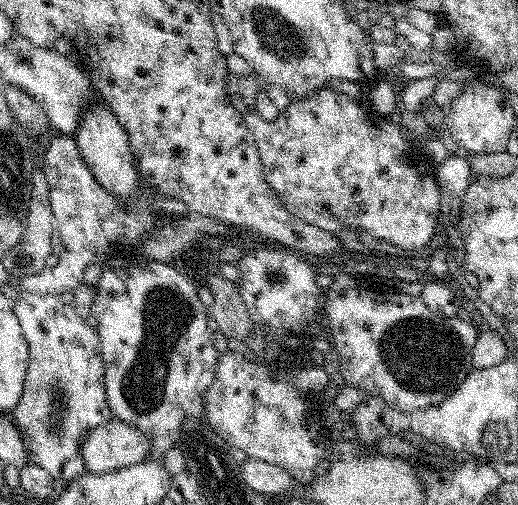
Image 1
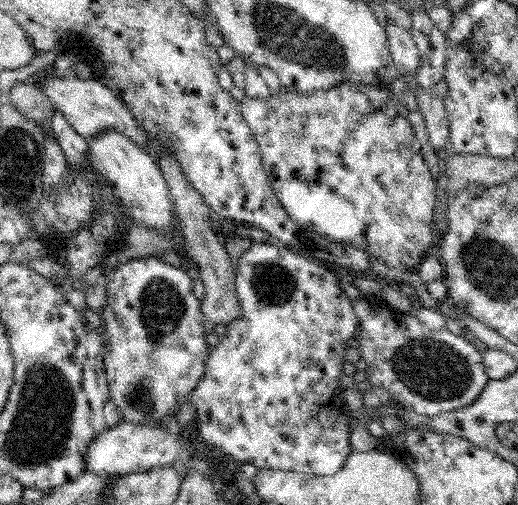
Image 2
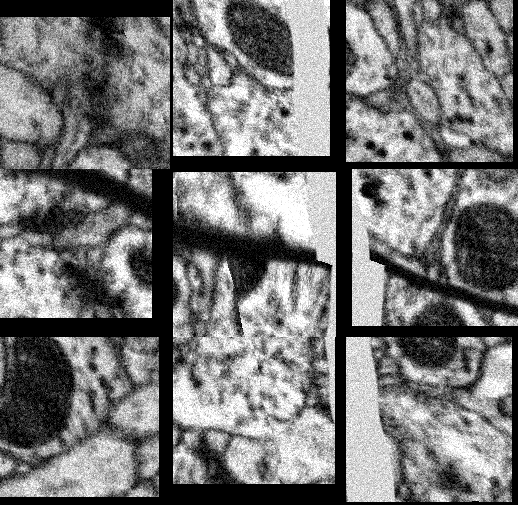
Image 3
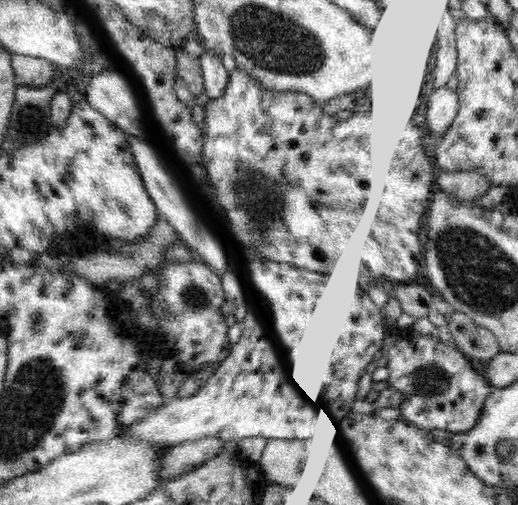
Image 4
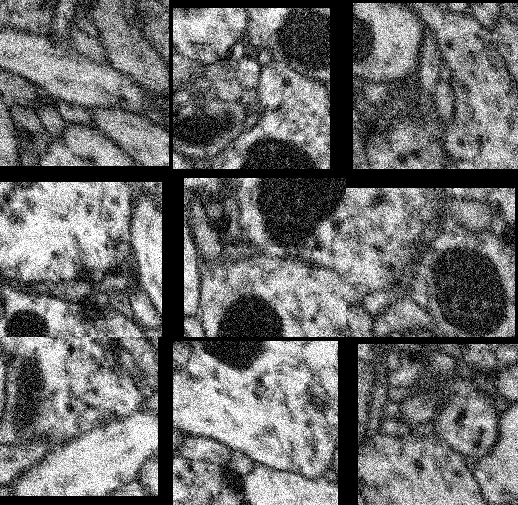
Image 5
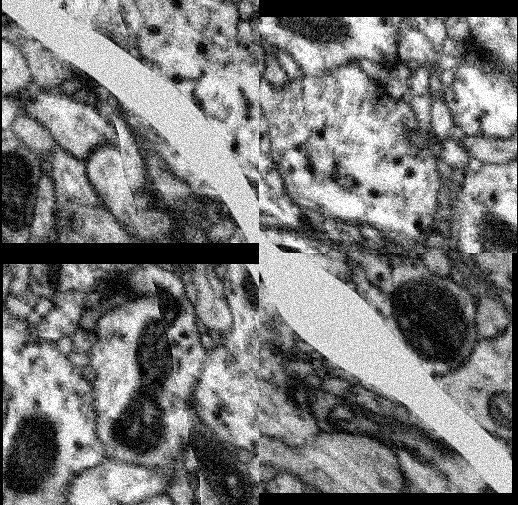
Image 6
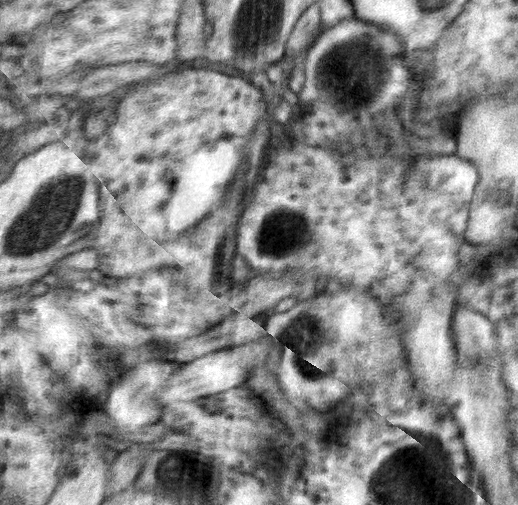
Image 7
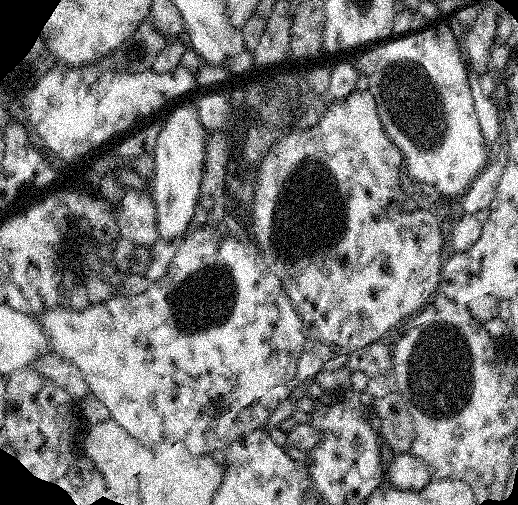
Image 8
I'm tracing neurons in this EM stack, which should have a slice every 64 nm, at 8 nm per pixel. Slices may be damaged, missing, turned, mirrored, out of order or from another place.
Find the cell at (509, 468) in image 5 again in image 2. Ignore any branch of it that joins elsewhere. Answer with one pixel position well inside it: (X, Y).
(517, 398)

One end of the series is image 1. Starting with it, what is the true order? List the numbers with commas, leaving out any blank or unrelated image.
1, 6, 2, 7, 3, 4, 8, 5

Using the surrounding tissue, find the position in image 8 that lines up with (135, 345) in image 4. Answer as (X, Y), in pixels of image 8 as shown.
(65, 227)

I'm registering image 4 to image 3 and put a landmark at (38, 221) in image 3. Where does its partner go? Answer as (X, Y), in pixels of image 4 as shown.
(60, 241)

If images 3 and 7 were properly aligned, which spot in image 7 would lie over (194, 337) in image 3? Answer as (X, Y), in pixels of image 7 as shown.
(363, 293)

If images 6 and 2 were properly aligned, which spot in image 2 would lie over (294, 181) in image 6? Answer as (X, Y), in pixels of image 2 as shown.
(291, 195)

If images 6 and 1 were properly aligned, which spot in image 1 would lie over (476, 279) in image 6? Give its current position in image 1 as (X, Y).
(479, 313)

